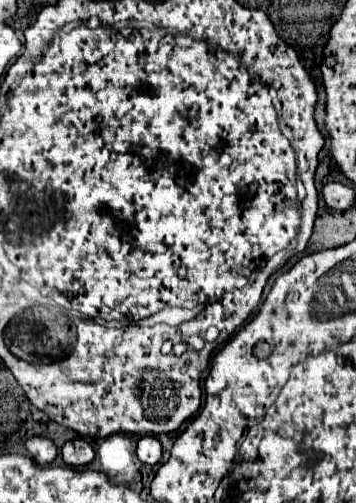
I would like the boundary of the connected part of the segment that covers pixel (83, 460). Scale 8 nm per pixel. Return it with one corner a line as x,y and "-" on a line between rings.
75,438
75,440
65,442
65,446
61,448
61,456
67,466
77,468
77,466
89,464
95,458
95,452
83,438

